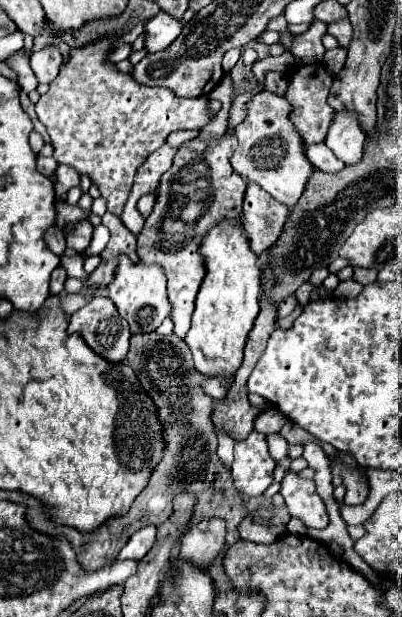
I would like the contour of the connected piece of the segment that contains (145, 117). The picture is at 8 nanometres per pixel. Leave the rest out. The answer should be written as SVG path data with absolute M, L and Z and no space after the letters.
M102 36L82 48L72 48L68 62L60 66L60 74L50 84L50 90L36 102L36 114L46 126L54 146L54 160L70 164L78 174L86 174L100 190L100 196L108 204L108 212L120 216L128 200L128 190L138 166L158 150L166 136L174 130L202 130L208 120L216 114L210 110L208 96L202 98L180 98L168 88L150 88L136 84L132 74L118 70L114 62L108 62L108 54L116 46L116 36Z

